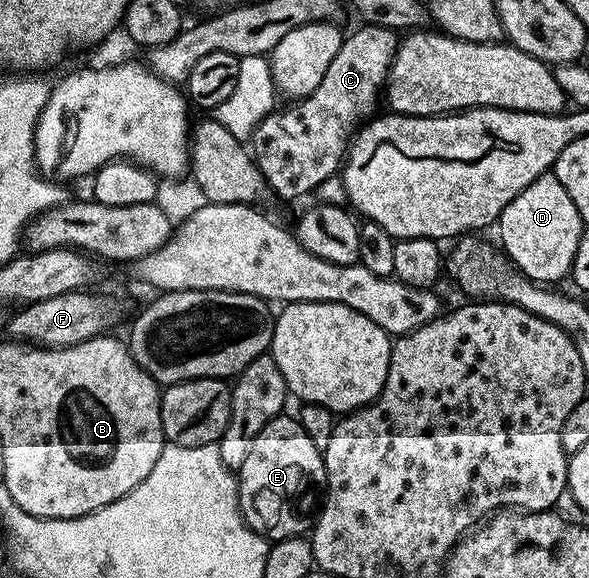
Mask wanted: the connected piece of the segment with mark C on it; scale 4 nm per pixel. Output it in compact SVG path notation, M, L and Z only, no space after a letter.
M375 24L359 27L358 31L353 31L350 35L348 32L342 38L339 53L335 53L331 65L327 65L327 73L323 73L323 81L319 81L319 89L315 89L315 93L311 93L306 99L290 102L285 105L289 107L282 111L281 108L274 109L255 129L251 140L251 154L274 196L277 194L281 199L297 199L308 191L309 194L316 192L320 183L338 174L359 124L374 114L373 99L382 98L383 88L389 82L389 66L397 52L399 35L398 32Z

